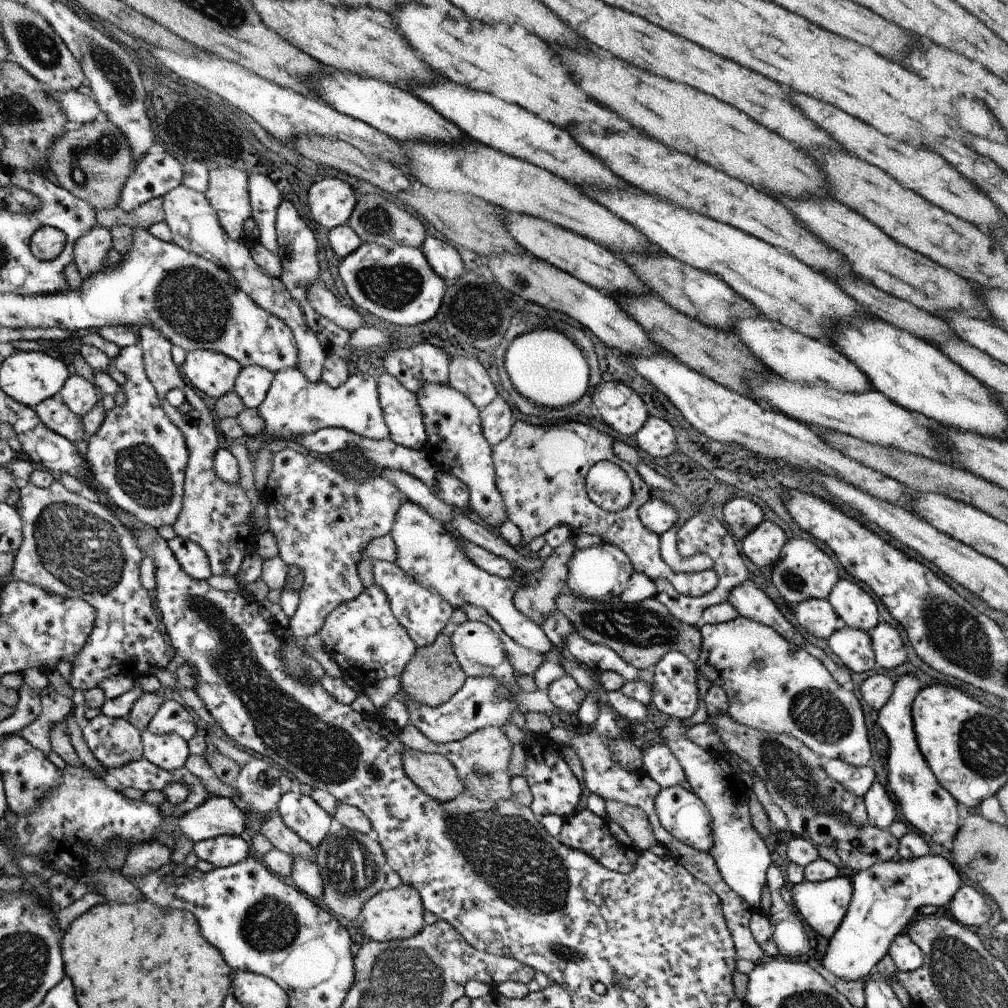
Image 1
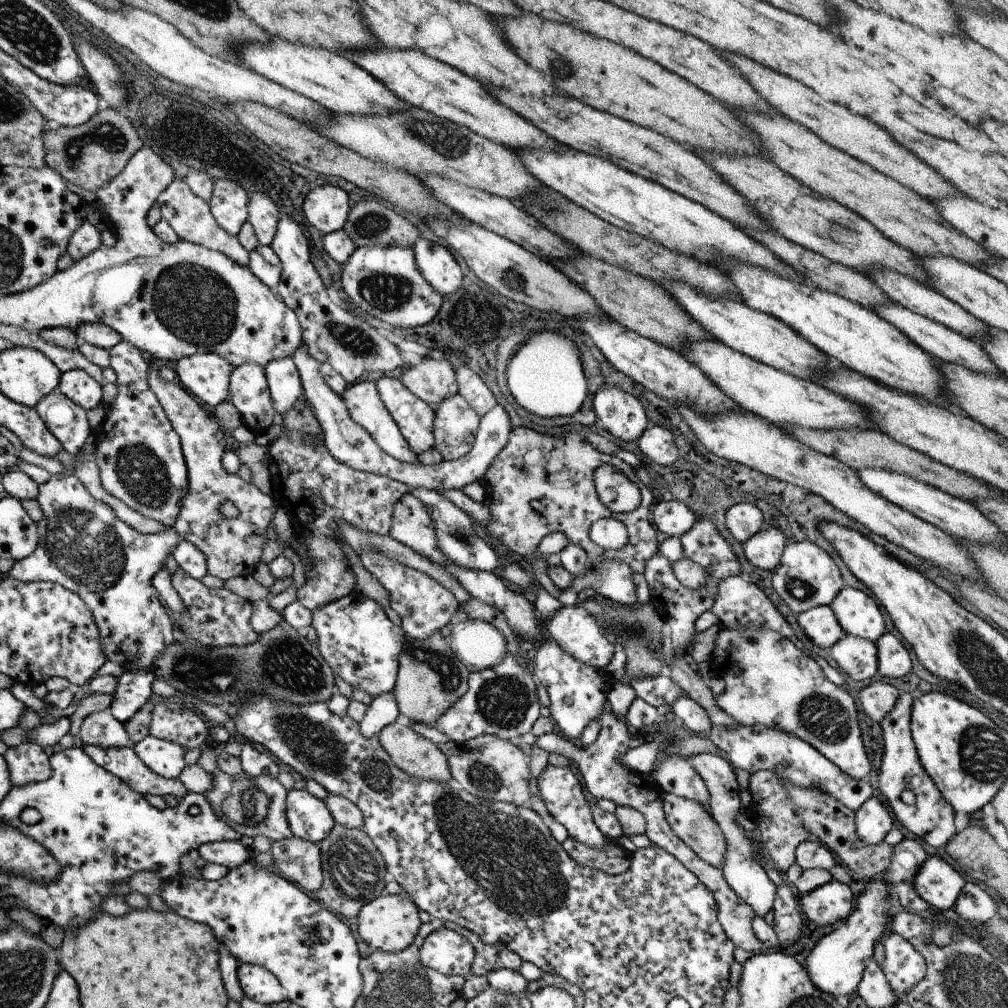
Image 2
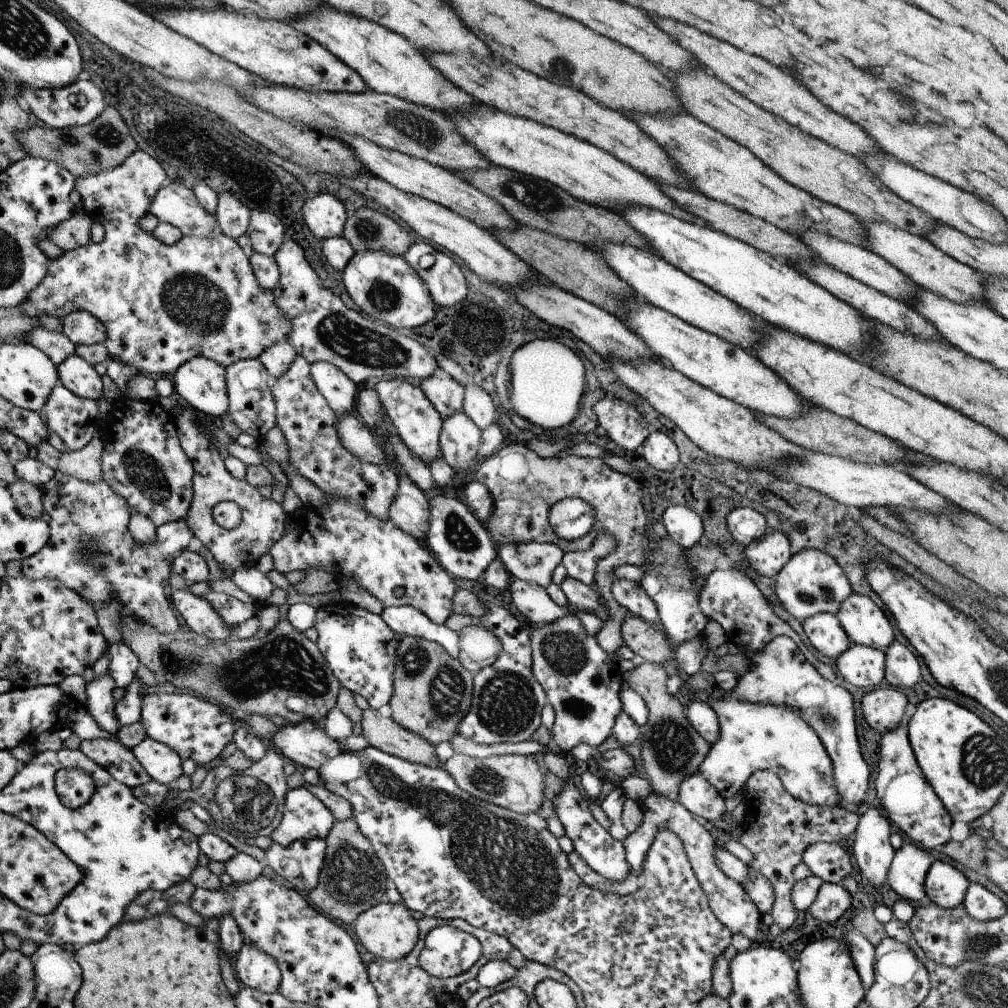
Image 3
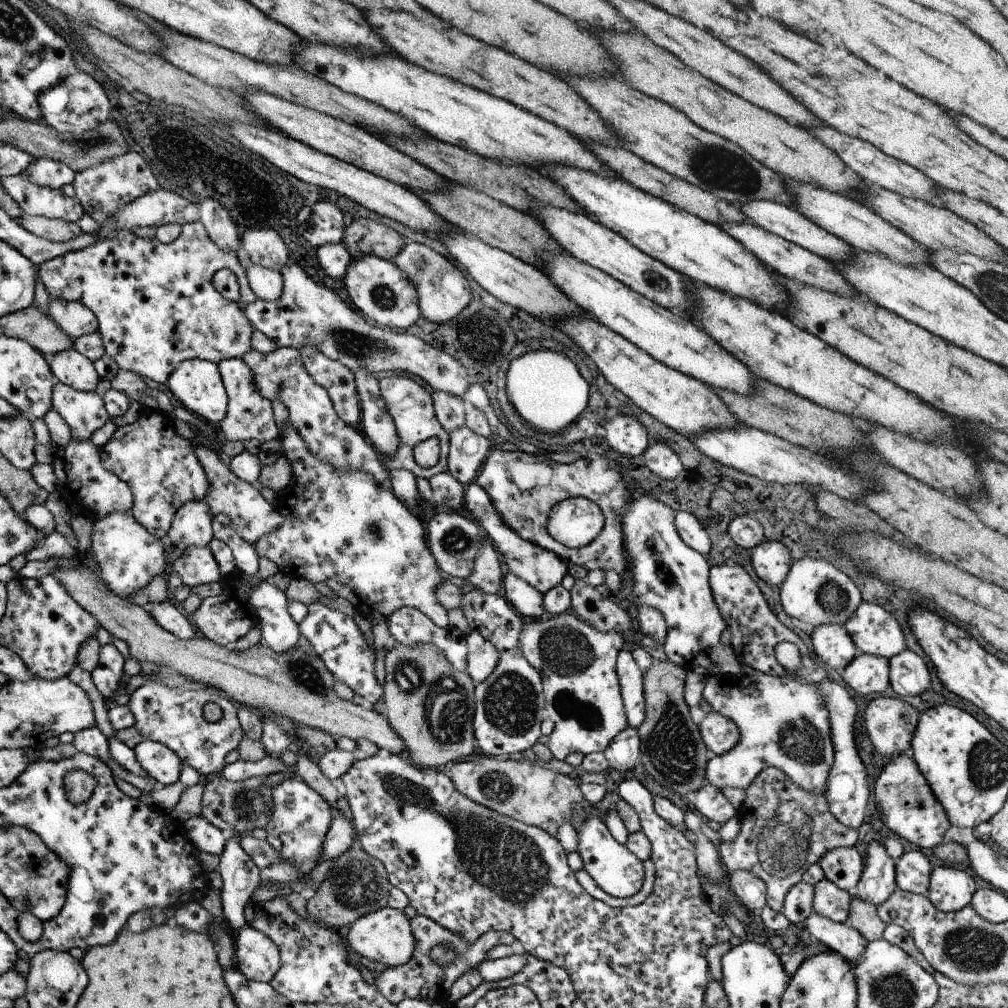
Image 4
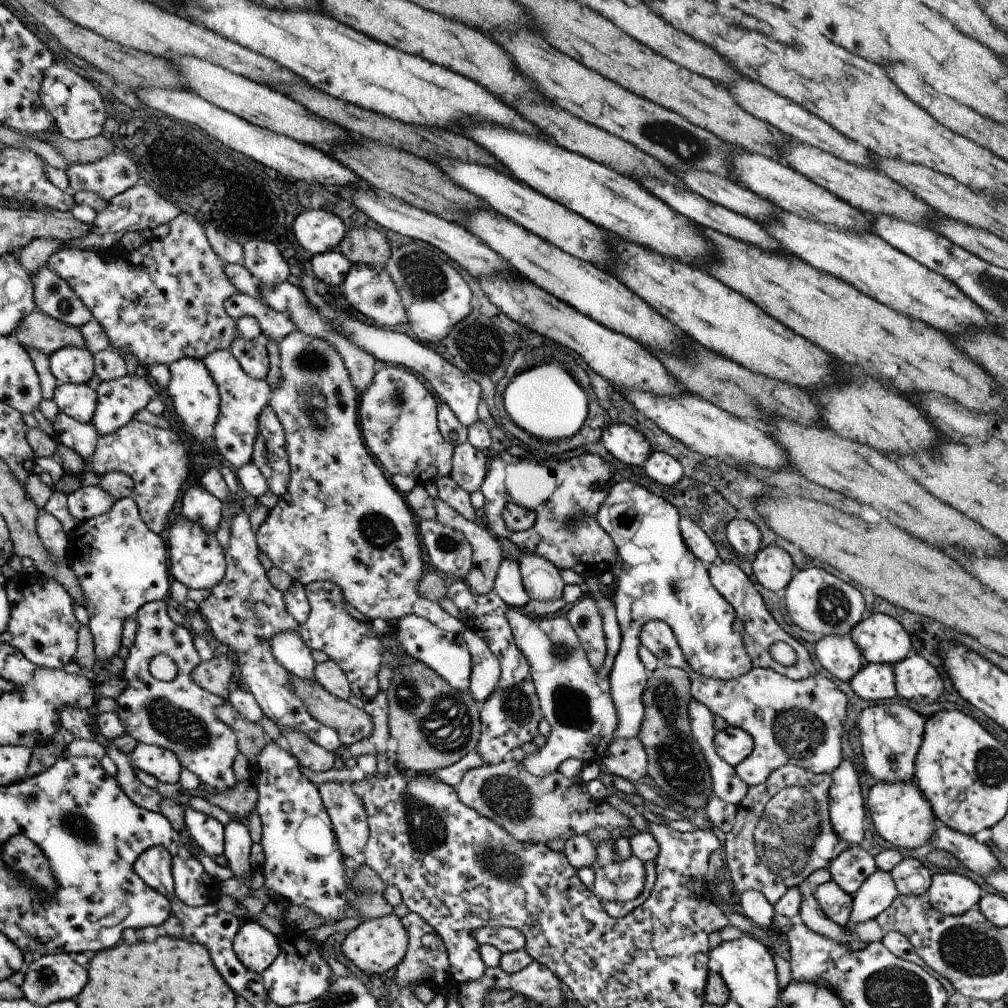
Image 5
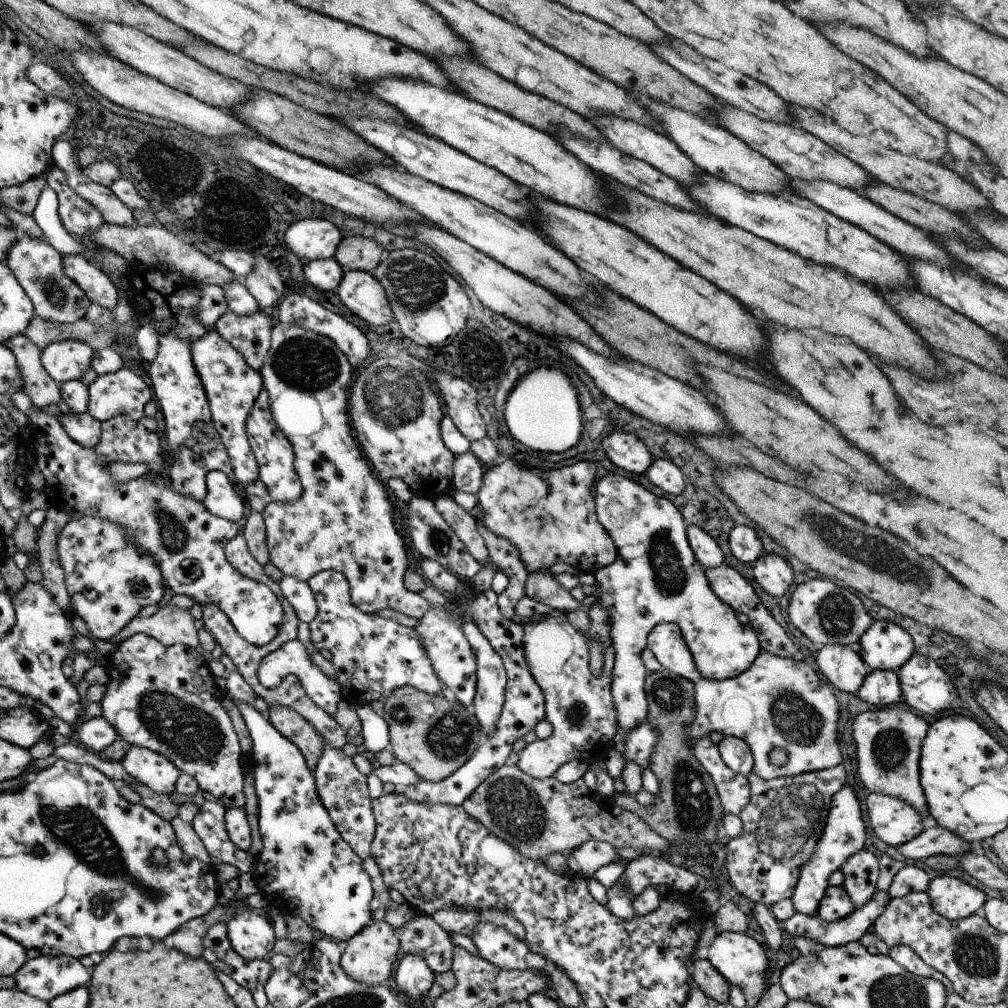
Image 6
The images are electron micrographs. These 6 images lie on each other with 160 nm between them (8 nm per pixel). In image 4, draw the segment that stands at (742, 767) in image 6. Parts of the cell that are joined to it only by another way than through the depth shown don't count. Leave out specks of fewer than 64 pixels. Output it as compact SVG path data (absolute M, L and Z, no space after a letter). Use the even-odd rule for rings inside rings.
M719 712L706 713L698 726L704 744L716 755L728 752L738 742L738 727L732 720L722 716Z

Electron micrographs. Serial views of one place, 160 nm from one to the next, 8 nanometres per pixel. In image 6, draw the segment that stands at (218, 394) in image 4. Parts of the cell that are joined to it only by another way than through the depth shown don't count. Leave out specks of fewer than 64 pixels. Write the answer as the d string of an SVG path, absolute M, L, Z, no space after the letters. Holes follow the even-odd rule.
M169 331L159 335L158 356L154 362L149 363L148 374L150 382L154 385L154 396L158 399L156 402L159 410L159 416L163 418L166 427L168 476L172 487L185 497L192 497L194 500L203 504L206 491L206 474L210 470L221 470L226 476L232 472L230 466L230 457L225 444L221 441L221 435L217 431L215 422L212 422L213 416L210 416L208 406L208 394L205 392L205 385L201 381L197 367L193 363L192 346L188 341L182 341L176 333Z

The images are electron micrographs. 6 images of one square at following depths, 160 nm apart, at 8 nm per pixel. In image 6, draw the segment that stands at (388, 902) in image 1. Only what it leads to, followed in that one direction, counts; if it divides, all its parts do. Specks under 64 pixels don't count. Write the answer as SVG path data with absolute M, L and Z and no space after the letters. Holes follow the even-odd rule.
M386 921L371 924L343 945L342 968L355 981L362 981L366 985L382 985L384 980L388 980L392 976L392 962L398 960L400 943L396 938L396 934L394 934L393 925Z

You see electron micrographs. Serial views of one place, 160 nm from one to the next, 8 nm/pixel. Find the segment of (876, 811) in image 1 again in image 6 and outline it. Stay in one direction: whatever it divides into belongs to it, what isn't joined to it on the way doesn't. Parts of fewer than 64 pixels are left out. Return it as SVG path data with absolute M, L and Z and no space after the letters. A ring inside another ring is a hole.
M877 890L875 895L860 908L855 908L846 918L836 922L821 920L817 915L796 913L784 921L784 928L792 936L807 936L824 946L844 946L859 941L873 922L884 912L891 896L887 890Z

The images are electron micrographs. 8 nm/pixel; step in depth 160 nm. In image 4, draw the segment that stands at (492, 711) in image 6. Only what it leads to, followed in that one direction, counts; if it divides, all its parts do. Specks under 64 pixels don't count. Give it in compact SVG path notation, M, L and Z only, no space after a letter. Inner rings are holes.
M472 630L467 635L466 672L475 684L486 680L499 663L499 652L492 641L486 640L480 631Z

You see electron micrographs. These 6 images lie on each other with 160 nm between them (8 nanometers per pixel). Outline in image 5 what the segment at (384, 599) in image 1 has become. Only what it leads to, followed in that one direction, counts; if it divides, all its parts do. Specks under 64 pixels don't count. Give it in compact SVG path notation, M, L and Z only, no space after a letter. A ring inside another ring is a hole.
M320 581L305 585L305 593L311 608L307 619L299 624L300 636L311 649L322 650L330 661L335 662L346 675L350 683L351 692L360 698L372 698L378 692L378 678L376 672L380 664L388 662L388 654L394 655L391 668L397 669L406 664L406 657L410 657L397 642L393 628L387 635L381 636L372 628L372 624L358 622L344 609L343 590L330 581Z

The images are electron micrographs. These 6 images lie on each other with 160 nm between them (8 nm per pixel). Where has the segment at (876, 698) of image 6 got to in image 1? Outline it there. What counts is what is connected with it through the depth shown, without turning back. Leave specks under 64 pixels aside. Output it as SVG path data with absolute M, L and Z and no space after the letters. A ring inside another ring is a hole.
M845 627L829 639L830 650L851 673L863 673L876 666L872 638L866 631Z

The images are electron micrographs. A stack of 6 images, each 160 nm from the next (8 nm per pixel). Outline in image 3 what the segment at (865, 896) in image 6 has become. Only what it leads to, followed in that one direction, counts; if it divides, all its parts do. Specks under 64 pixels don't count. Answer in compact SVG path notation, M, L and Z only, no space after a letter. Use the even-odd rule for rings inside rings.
M818 841L809 844L802 855L803 863L812 875L827 883L840 883L855 868L852 854L847 845Z

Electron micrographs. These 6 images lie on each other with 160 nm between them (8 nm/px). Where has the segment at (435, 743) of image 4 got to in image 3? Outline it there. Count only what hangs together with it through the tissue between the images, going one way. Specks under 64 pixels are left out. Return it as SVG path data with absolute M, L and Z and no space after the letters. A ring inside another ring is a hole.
M402 637L400 640L395 657L396 670L393 672L393 696L389 702L392 718L401 727L422 736L434 746L446 740L450 742L458 733L461 720L470 710L473 699L473 674L434 641L418 637Z

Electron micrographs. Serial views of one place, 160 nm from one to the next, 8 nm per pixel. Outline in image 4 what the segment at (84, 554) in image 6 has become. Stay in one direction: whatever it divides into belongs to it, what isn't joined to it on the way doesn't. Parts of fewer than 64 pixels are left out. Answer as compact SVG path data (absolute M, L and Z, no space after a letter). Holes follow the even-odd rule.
M130 508L114 509L101 519L94 519L92 532L92 552L97 561L102 581L120 598L134 594L148 585L157 574L164 574L166 556L164 542L146 530ZM110 642L101 646L98 666L91 672L94 686L103 696L108 707L113 703L114 697L120 692L120 680L124 666L123 654Z

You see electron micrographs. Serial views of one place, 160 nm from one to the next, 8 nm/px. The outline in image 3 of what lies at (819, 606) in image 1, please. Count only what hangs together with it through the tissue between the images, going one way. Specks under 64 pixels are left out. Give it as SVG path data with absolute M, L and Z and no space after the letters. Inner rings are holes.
M818 613L804 619L802 626L810 644L828 658L840 658L851 644L835 614Z

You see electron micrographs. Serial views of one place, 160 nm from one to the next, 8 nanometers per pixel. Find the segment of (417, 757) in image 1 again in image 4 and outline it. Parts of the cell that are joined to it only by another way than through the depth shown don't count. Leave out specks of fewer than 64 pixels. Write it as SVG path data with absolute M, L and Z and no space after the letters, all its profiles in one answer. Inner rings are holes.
M82 562L74 569L59 567L51 574L65 585L70 596L86 612L97 617L97 621L113 638L126 642L129 653L140 663L171 668L194 682L217 688L226 698L246 708L257 708L276 717L284 716L296 725L324 730L334 739L348 737L357 741L368 738L382 753L405 755L405 744L385 716L366 704L358 705L341 699L333 691L336 678L323 660L318 655L307 654L299 645L286 652L275 653L269 646L262 644L234 650L233 647L219 645L202 636L181 639L164 630L146 609L114 594Z

